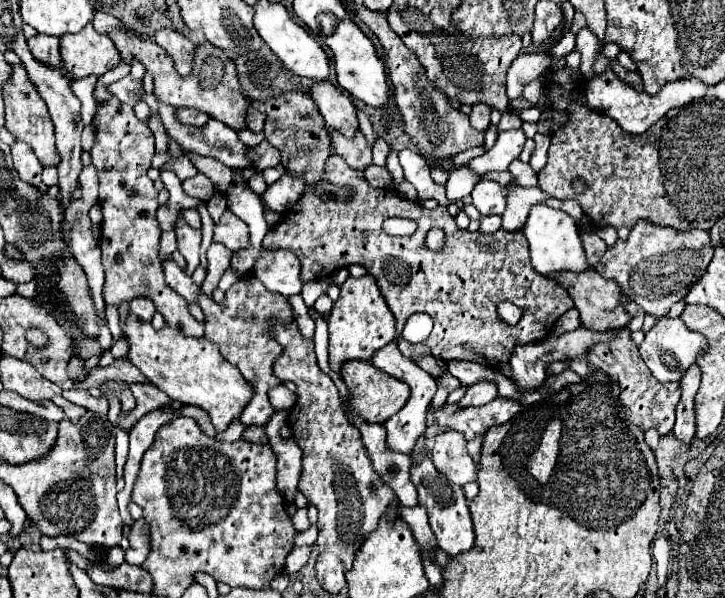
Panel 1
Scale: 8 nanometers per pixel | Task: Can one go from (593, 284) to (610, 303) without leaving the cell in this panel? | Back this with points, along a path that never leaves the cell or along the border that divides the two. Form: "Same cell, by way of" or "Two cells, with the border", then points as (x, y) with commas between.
Same cell, by way of (602, 292)

